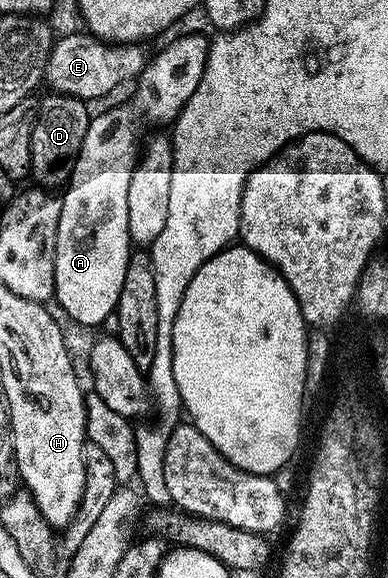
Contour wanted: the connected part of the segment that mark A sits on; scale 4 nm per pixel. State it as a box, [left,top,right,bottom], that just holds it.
[54,106,140,326]

